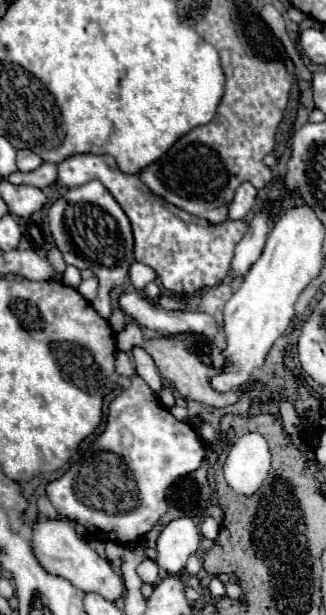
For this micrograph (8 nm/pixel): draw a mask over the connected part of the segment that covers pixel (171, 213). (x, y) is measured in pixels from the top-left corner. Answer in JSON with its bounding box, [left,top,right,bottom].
[59,155,247,295]

